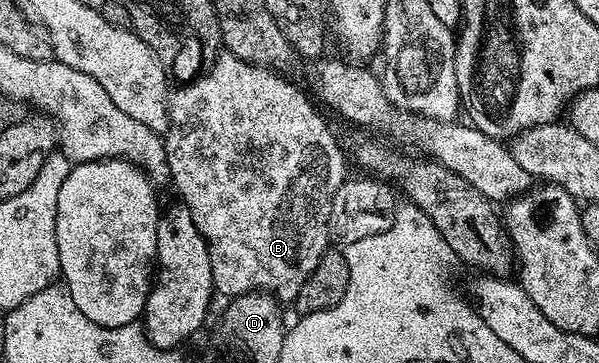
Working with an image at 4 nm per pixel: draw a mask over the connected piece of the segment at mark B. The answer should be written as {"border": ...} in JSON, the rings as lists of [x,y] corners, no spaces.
{"border":[[[221,50],[220,56],[216,60],[211,60],[210,66],[203,73],[196,76],[190,83],[177,86],[175,90],[168,96],[168,102],[166,104],[168,109],[168,129],[163,136],[164,148],[166,149],[166,157],[168,158],[168,164],[170,165],[170,173],[172,174],[170,183],[171,186],[176,186],[176,191],[181,195],[183,206],[187,207],[190,217],[193,218],[194,225],[197,226],[198,233],[205,239],[205,243],[209,249],[210,267],[213,269],[213,285],[215,287],[215,294],[217,296],[224,295],[223,297],[235,297],[237,295],[245,295],[251,291],[264,291],[268,295],[273,295],[281,304],[291,304],[298,297],[298,289],[302,289],[302,281],[306,281],[306,277],[310,277],[310,273],[314,273],[314,265],[318,265],[318,261],[324,252],[329,250],[330,244],[328,241],[328,214],[330,213],[330,201],[334,201],[334,193],[338,193],[338,185],[342,185],[346,178],[346,172],[344,172],[344,159],[346,163],[346,155],[340,152],[340,147],[336,144],[336,139],[332,136],[332,131],[328,128],[328,123],[319,115],[318,112],[312,108],[313,100],[303,95],[298,88],[292,83],[287,83],[284,80],[283,74],[277,73],[266,67],[256,67],[252,63],[242,61],[238,57],[234,57],[229,51]]]}

